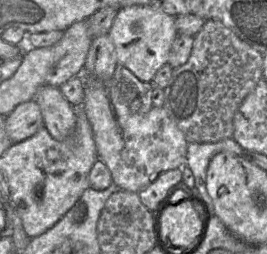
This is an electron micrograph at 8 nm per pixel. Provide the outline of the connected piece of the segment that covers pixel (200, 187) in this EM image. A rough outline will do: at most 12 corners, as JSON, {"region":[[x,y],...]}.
{"region":[[233,138],[215,143],[191,142],[186,166],[195,179],[194,190],[210,208],[206,189],[207,167],[222,151],[244,156]]}

